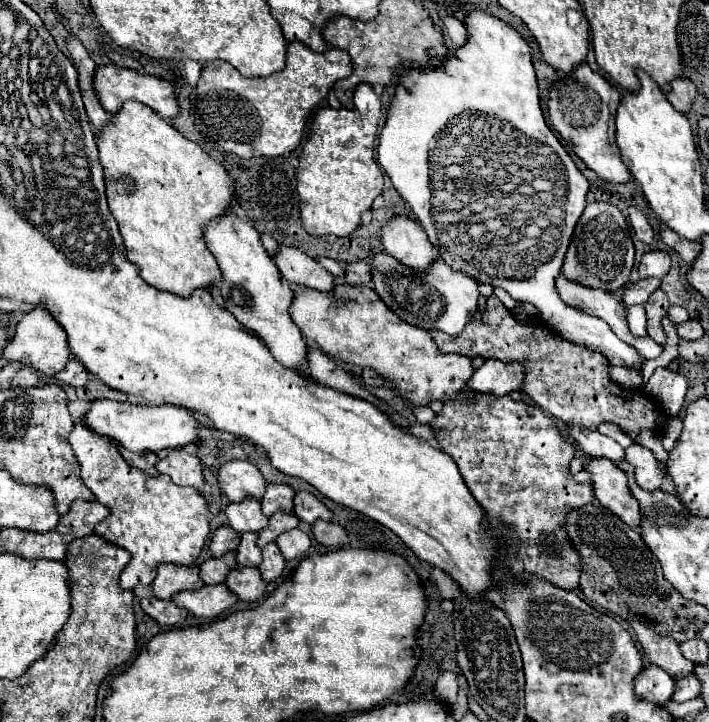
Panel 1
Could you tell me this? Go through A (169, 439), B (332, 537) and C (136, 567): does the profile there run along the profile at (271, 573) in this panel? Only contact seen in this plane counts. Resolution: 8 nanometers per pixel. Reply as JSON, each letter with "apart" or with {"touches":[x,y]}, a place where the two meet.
{"A":"apart","B":"apart","C":"apart"}

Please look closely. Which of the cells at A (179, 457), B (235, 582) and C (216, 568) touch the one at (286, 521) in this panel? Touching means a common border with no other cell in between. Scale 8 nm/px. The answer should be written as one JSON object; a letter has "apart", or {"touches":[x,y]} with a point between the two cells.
{"A":"apart","B":"apart","C":"apart"}

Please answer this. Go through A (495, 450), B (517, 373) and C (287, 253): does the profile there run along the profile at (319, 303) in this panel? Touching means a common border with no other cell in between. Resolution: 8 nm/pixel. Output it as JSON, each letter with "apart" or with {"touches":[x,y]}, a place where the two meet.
{"A":{"touches":[458,395]},"B":{"touches":[468,379]},"C":{"touches":[313,287]}}

